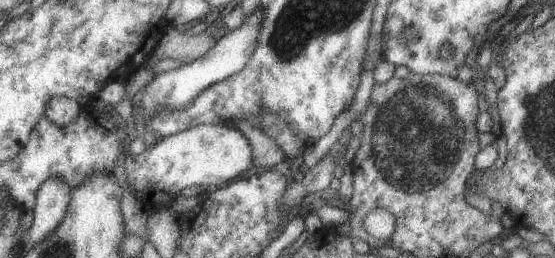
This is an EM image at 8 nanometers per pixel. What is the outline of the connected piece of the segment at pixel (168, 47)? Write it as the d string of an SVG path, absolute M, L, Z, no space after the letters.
M172 26L159 41L156 54L161 60L173 58L189 64L196 62L200 57L204 58L218 44L218 41L207 33L201 33L196 37L184 36L183 32Z

